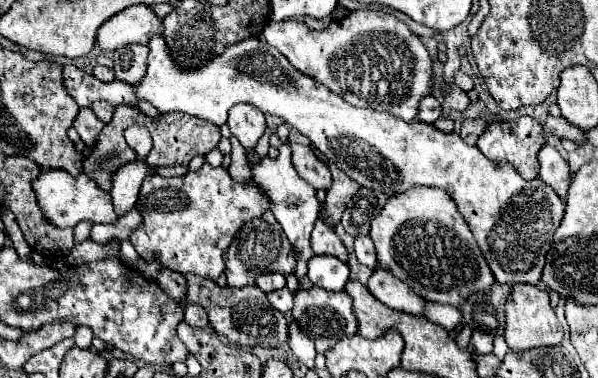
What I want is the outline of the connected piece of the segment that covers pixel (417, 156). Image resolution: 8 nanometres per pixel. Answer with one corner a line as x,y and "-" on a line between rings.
263,35
247,37
241,43
235,43
233,47
227,47
219,57
211,59
207,65
197,69
183,69
167,51
167,43
163,37
153,37
149,43
149,71
143,77
143,81
135,85
127,85
119,79
113,79
109,83
99,81
97,77
85,73
83,69
77,69
75,65
63,67
63,87
67,93
75,99
79,107
89,107
93,101
107,101
113,107
119,105
131,105
137,107
141,101
149,101
155,105
161,113
181,111
189,113
201,119
207,119
215,125
227,123
227,113
237,103
249,103
257,107
263,113
277,115
285,119
289,125
293,125
299,133
307,135
311,143
321,151
329,161
333,161
345,175
349,175
353,181
357,181
361,187
367,189
379,189
385,195
393,197
405,189
411,189
415,185
427,185
427,187
439,187
445,189
453,201
457,203
461,215
465,217
483,257
487,259
487,265
491,267
491,273
495,275
497,283
533,283
537,285
541,281
545,255
551,247
553,233
557,231
563,207
559,195
545,185
541,179
525,181
509,163
491,163
477,147
467,145
459,135
455,133
441,133
433,125
413,121
405,123
393,115
371,111
371,109
359,109
351,107
349,103
343,103
339,95
329,91
325,85
317,83
315,79
299,73
277,49
273,49

